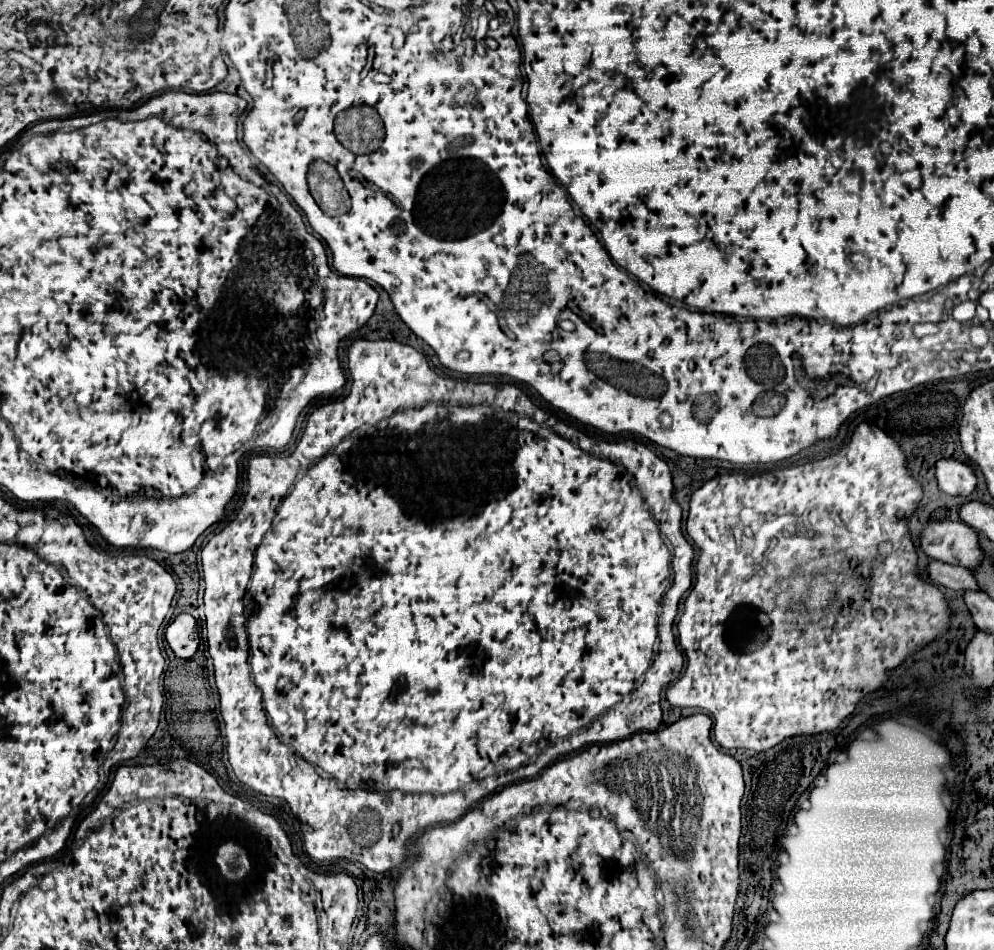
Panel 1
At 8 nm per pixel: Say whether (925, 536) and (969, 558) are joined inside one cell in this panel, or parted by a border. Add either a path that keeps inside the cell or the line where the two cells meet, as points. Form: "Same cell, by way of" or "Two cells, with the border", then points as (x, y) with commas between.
Same cell, by way of (958, 531)

